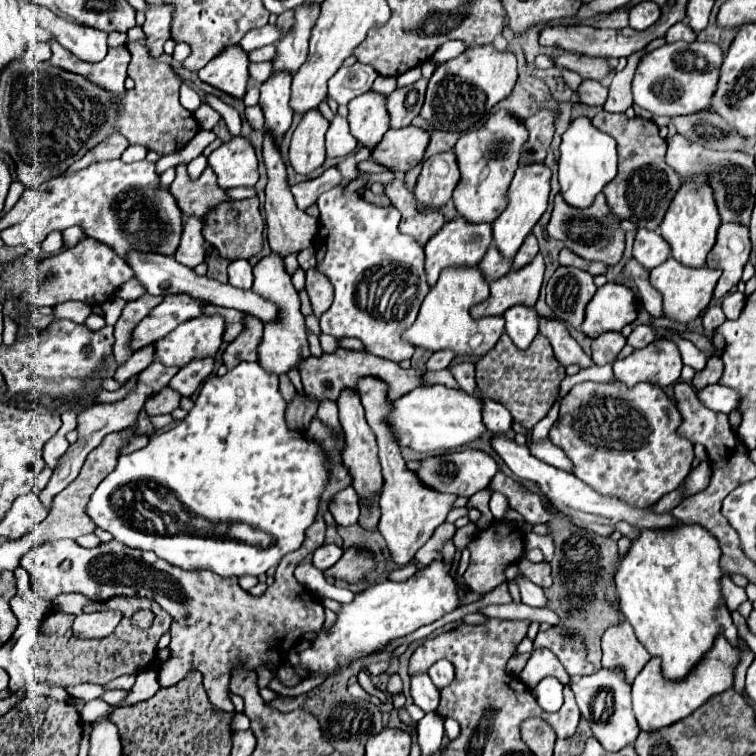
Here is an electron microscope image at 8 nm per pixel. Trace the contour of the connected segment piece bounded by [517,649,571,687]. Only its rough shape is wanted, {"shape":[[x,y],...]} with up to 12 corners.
{"shape":[[547,649],[533,651],[517,679],[535,687],[547,675],[571,685],[563,665]]}

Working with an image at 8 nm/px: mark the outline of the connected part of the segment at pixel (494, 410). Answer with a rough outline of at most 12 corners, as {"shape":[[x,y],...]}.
{"shape":[[485,401],[485,427],[511,433],[511,415],[497,401]]}

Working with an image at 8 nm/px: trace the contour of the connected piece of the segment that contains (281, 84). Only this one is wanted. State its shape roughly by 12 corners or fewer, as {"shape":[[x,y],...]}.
{"shape":[[289,73],[261,85],[263,131],[281,145],[293,119]]}

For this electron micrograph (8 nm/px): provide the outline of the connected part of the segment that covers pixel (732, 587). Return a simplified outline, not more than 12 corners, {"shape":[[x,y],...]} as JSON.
{"shape":[[723,577],[723,593],[729,611],[747,601],[745,589],[731,577]]}

